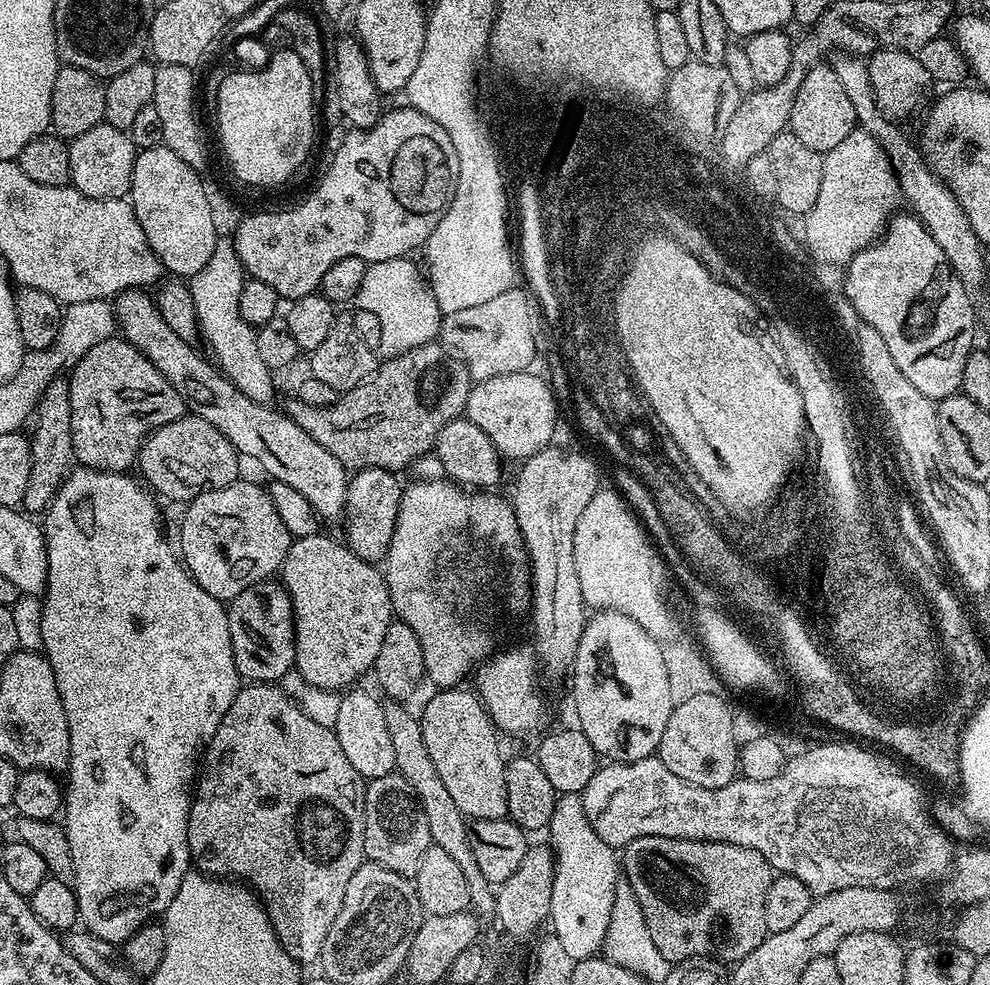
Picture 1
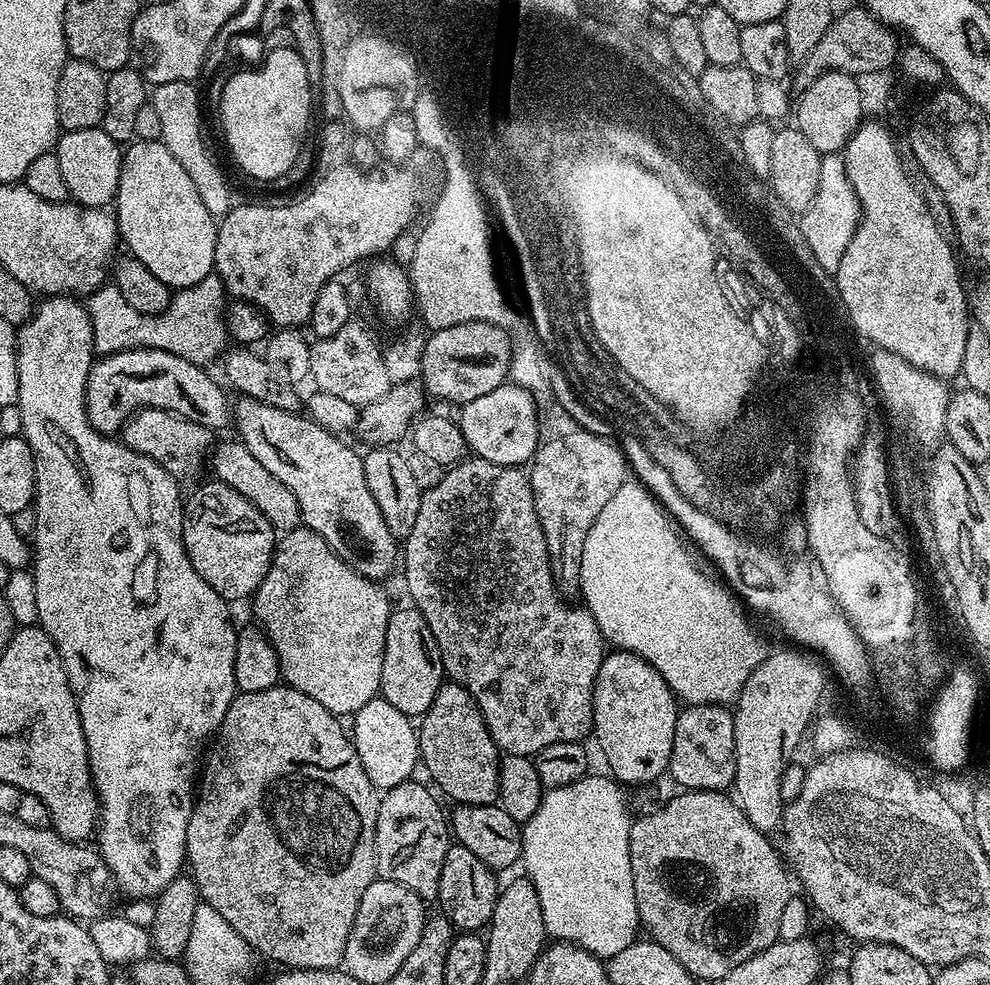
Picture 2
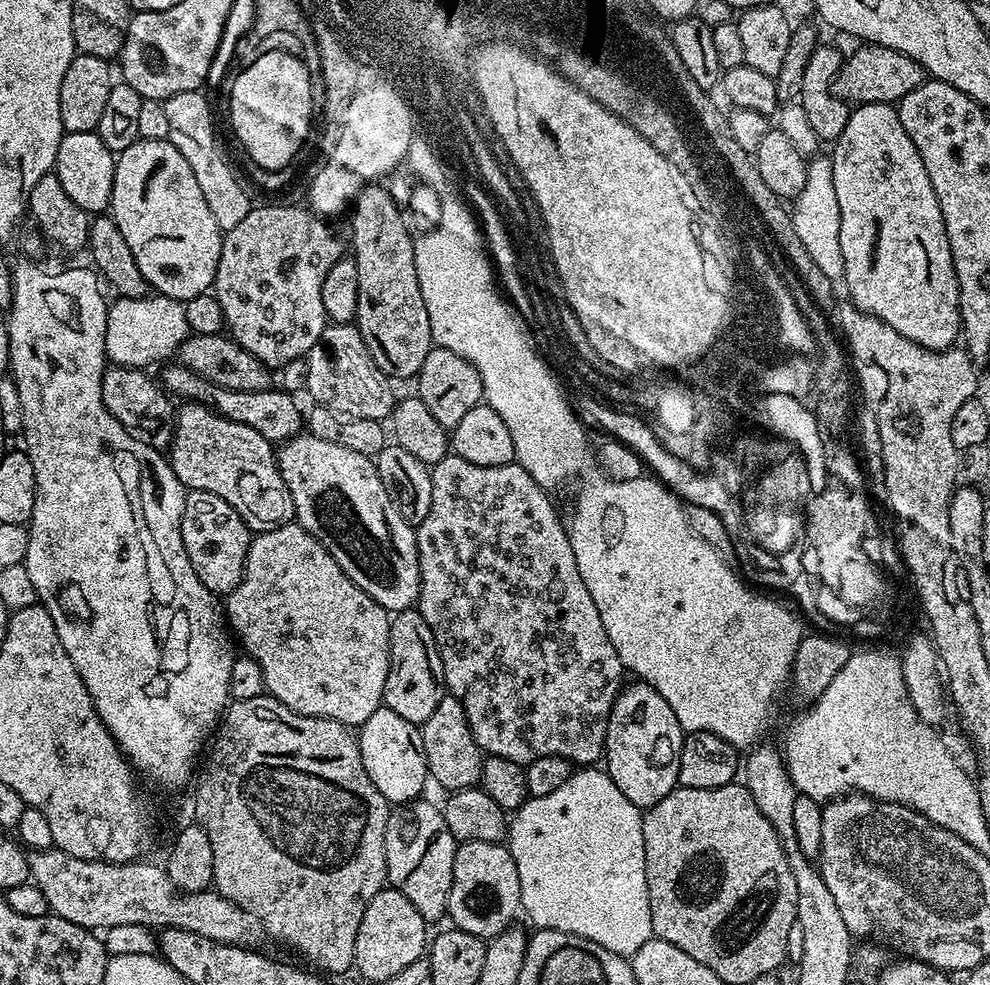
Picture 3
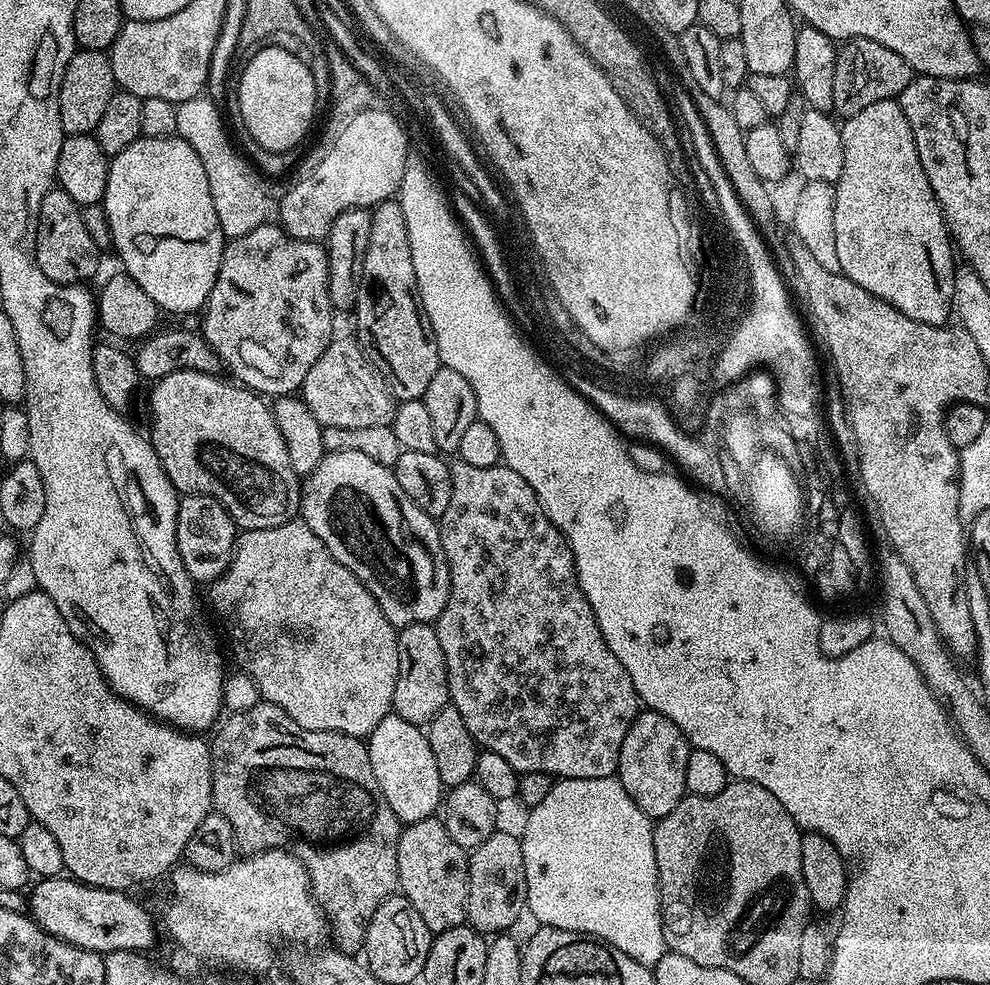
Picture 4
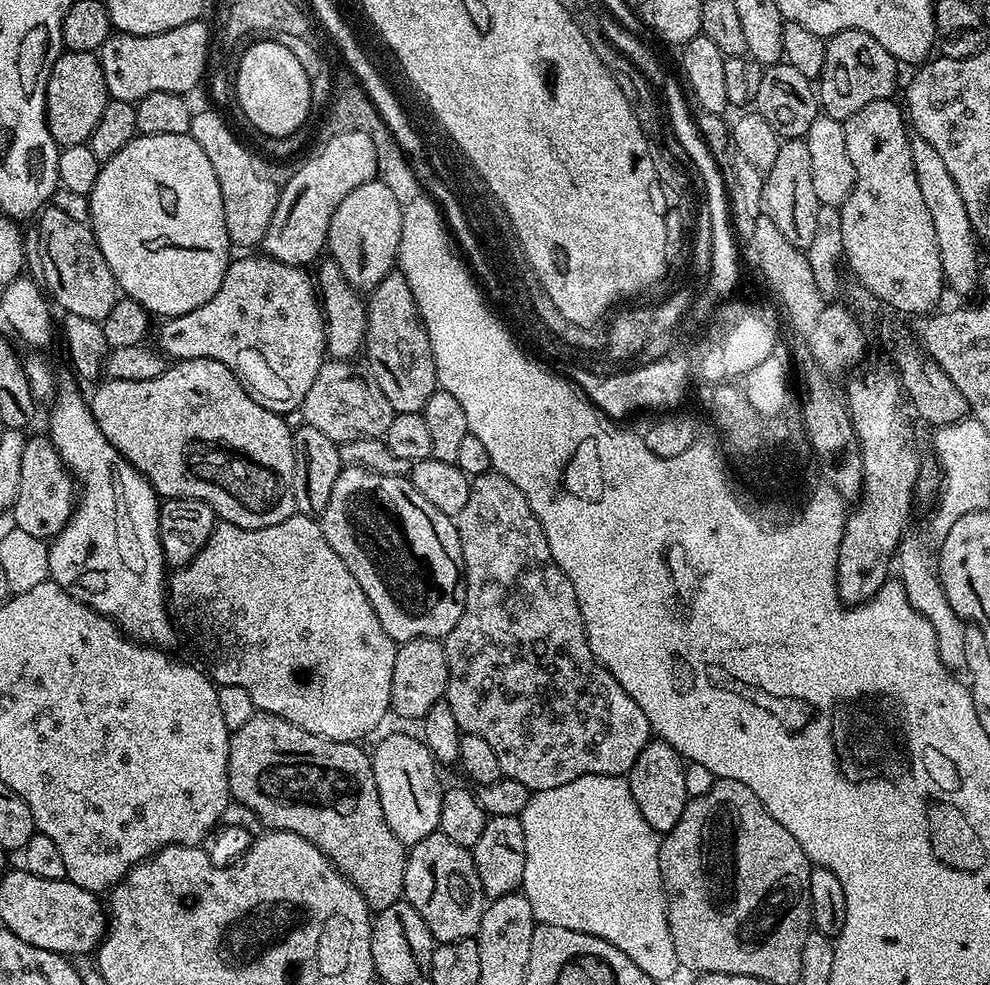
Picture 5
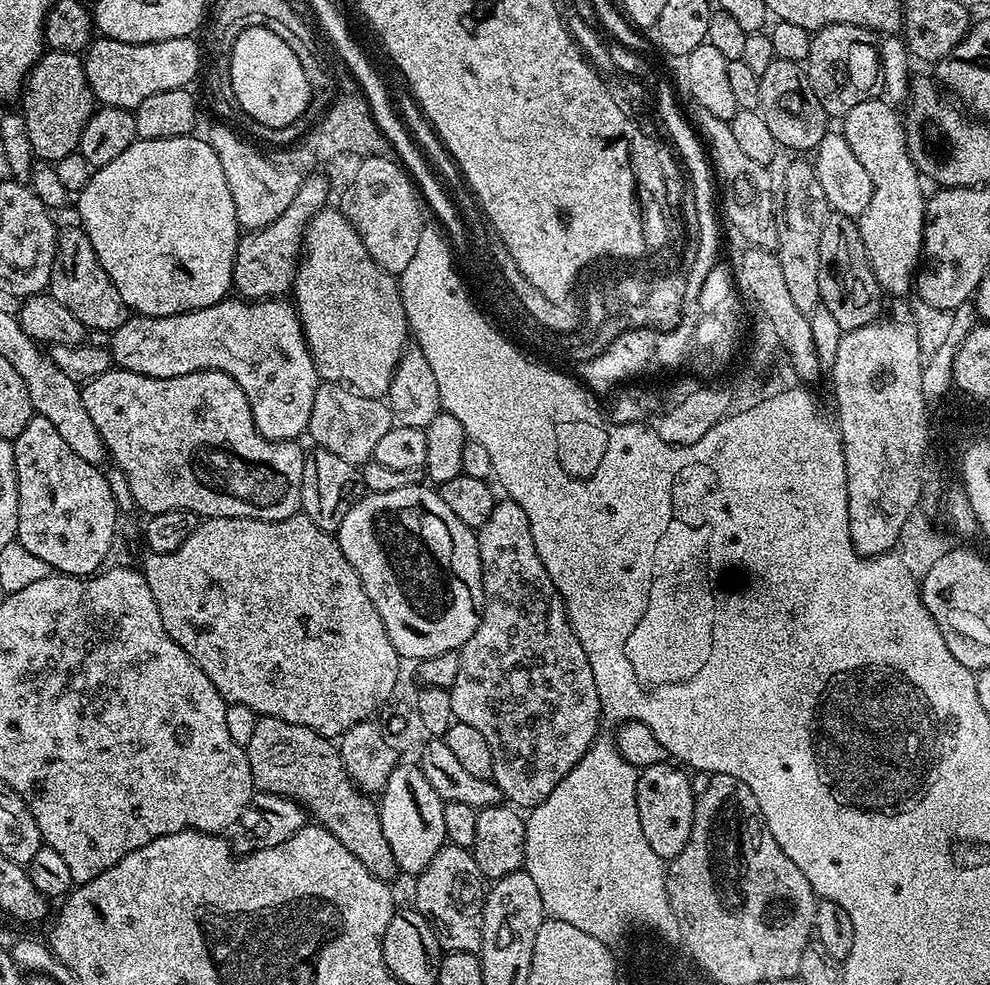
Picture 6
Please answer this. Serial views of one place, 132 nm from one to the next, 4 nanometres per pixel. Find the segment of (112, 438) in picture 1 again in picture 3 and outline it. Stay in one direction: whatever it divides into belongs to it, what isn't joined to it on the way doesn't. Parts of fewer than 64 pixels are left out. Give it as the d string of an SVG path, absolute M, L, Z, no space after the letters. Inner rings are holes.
M172 363L167 365L169 368L164 372L162 384L173 397L184 396L180 398L187 398L193 404L204 404L212 411L217 412L219 416L225 416L234 422L242 422L246 426L258 430L265 438L273 442L287 442L293 436L301 435L302 408L300 412L299 406L286 393L276 392L277 390L266 392L226 390L222 386L210 382L204 376L198 375L197 372L190 370L184 364Z

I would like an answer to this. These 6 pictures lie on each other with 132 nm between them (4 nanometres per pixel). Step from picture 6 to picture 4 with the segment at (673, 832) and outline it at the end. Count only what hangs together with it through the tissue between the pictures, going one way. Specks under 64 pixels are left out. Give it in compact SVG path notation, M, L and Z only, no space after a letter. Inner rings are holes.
M641 710L626 738L622 738L616 776L629 798L649 818L670 814L670 810L674 810L674 806L678 806L678 802L684 799L689 751L690 745L682 730L674 722L670 722L670 718L651 710Z

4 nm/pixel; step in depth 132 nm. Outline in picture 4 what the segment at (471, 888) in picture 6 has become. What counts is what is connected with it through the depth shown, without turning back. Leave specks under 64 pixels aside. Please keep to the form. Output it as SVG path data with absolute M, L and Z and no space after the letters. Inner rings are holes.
M429 818L422 822L414 822L401 831L398 842L398 878L400 879L399 891L408 899L410 906L418 910L418 918L426 922L426 926L433 934L445 932L465 923L468 915L466 910L468 856L465 849L458 847L454 838L450 838L450 834L444 829L443 819Z

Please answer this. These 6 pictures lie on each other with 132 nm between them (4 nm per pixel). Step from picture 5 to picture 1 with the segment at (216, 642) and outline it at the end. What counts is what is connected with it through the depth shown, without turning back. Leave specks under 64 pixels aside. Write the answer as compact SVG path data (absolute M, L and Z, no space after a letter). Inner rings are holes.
M324 535L302 536L298 543L292 543L284 559L282 583L298 613L298 632L303 643L308 643L313 658L322 667L332 671L307 673L308 683L316 688L344 690L377 667L376 659L388 628L394 623L394 613L383 571L375 563L358 558L347 543L339 544ZM300 544L308 548L301 572Z

